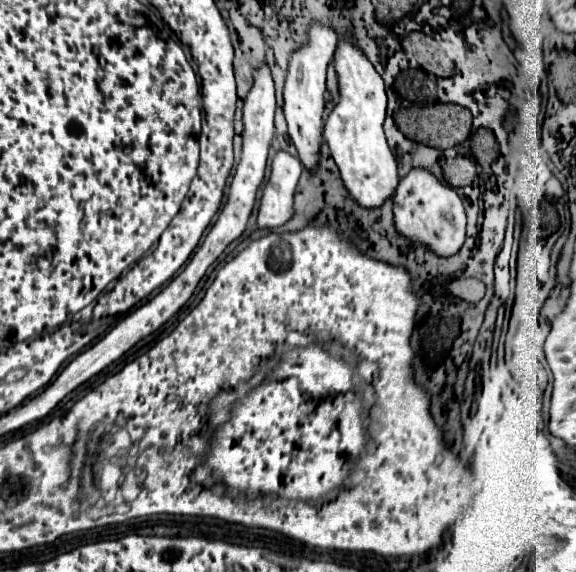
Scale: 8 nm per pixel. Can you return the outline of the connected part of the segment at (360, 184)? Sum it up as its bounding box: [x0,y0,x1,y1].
[324,34,400,208]

